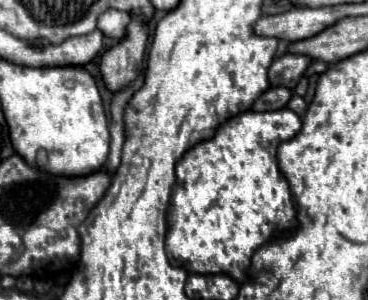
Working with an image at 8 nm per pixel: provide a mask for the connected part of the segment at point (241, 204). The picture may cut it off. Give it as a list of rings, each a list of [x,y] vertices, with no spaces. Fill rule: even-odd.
[[[281,108],[281,110],[273,110],[273,112],[255,112],[255,110],[247,110],[247,112],[241,112],[237,116],[231,116],[227,118],[213,134],[213,138],[209,140],[203,140],[199,144],[195,144],[193,148],[189,148],[177,162],[177,168],[175,168],[175,174],[179,182],[175,182],[173,186],[173,194],[171,194],[171,200],[169,200],[169,208],[167,208],[167,236],[165,236],[165,250],[167,250],[167,256],[169,256],[169,262],[173,266],[181,266],[185,268],[187,272],[195,272],[195,274],[229,274],[231,278],[235,278],[239,284],[243,280],[247,280],[245,272],[247,268],[251,266],[251,256],[255,254],[255,250],[259,246],[263,246],[267,240],[271,240],[271,236],[279,236],[279,232],[287,232],[287,228],[295,228],[295,208],[293,208],[293,200],[291,200],[291,190],[289,190],[289,184],[287,180],[283,178],[283,174],[279,172],[279,166],[277,166],[277,148],[281,142],[285,140],[291,140],[297,132],[301,130],[301,118],[291,112],[289,108]]]

